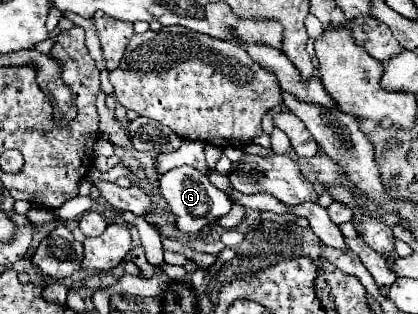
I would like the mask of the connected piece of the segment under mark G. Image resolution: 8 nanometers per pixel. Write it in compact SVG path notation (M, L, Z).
M178 167L162 175L160 179L160 193L166 199L170 213L174 213L176 229L182 233L200 233L208 223L226 215L232 207L226 193L216 189L204 173L194 167Z

